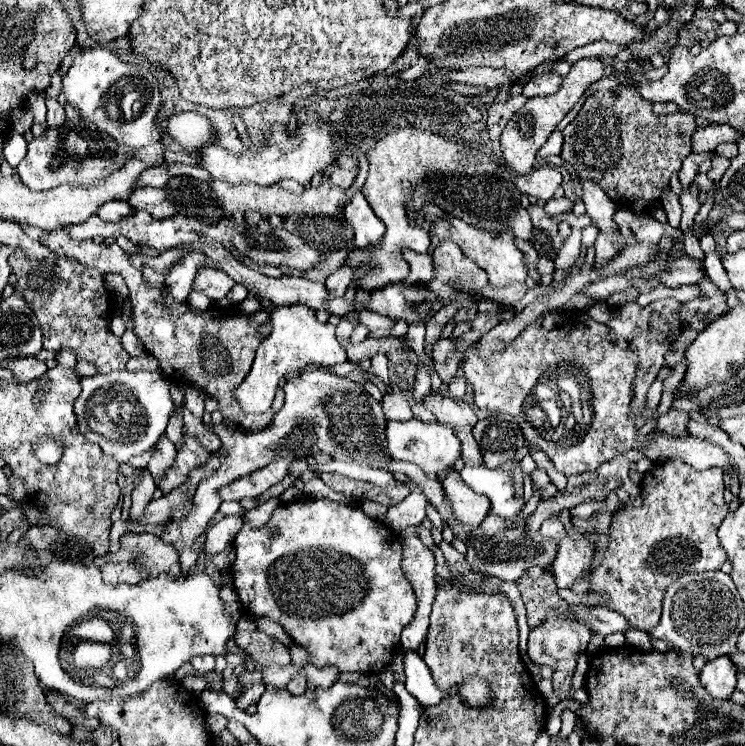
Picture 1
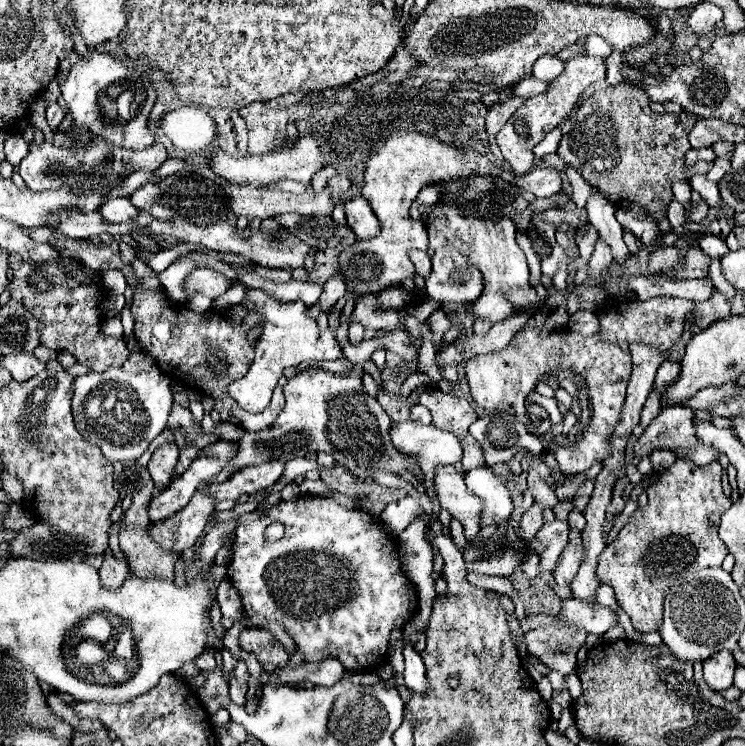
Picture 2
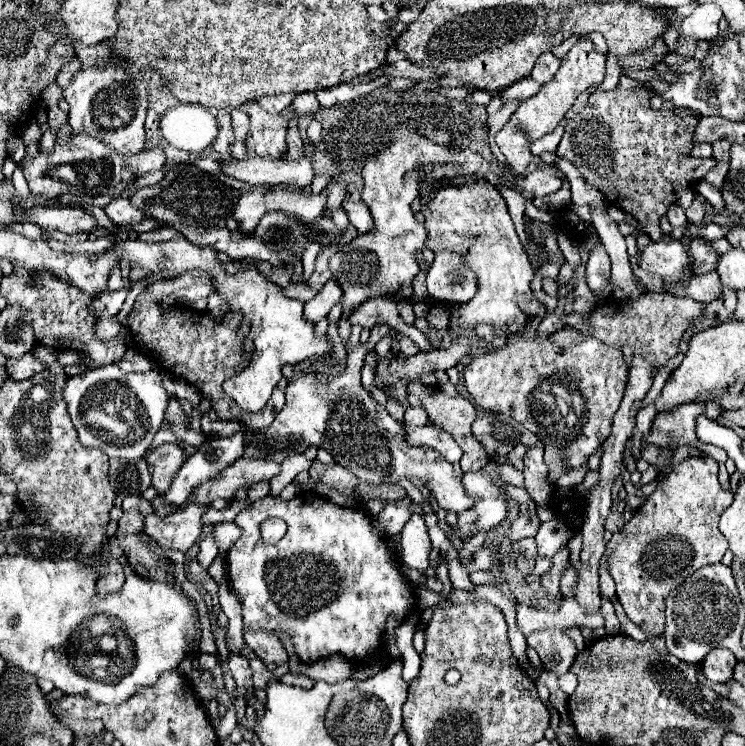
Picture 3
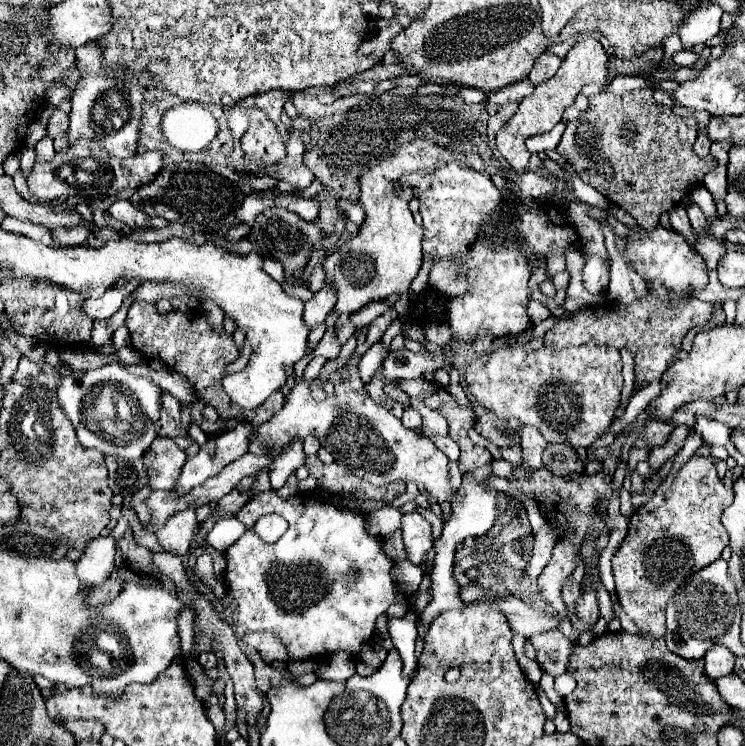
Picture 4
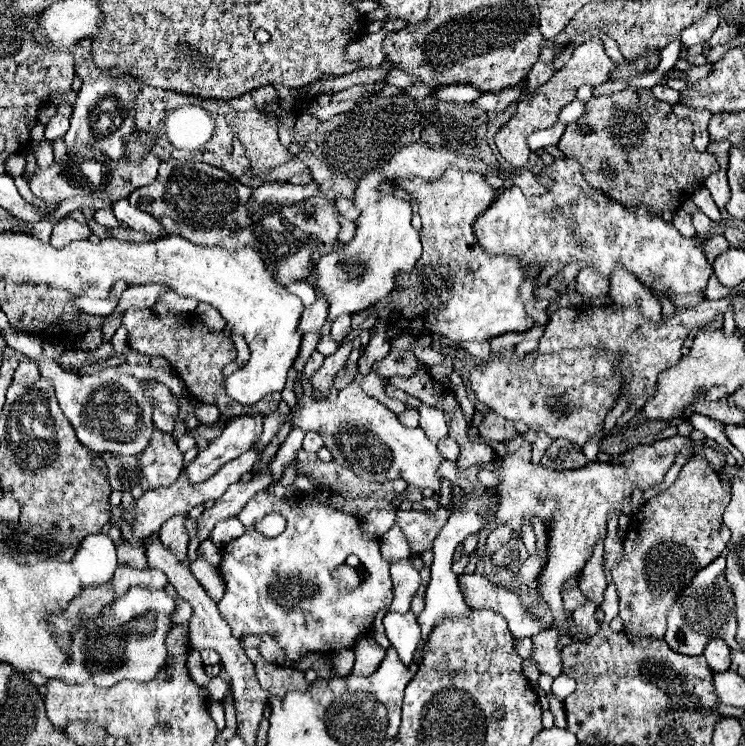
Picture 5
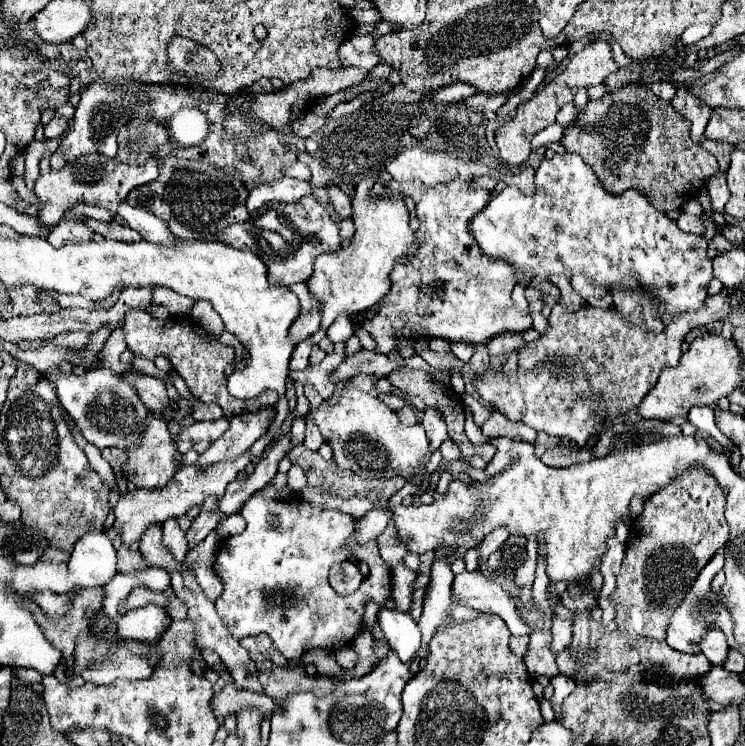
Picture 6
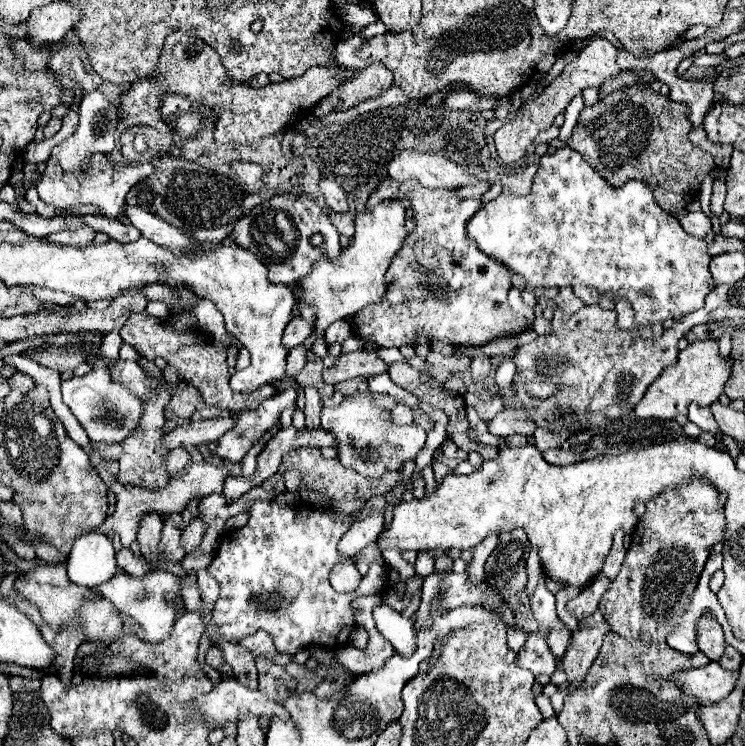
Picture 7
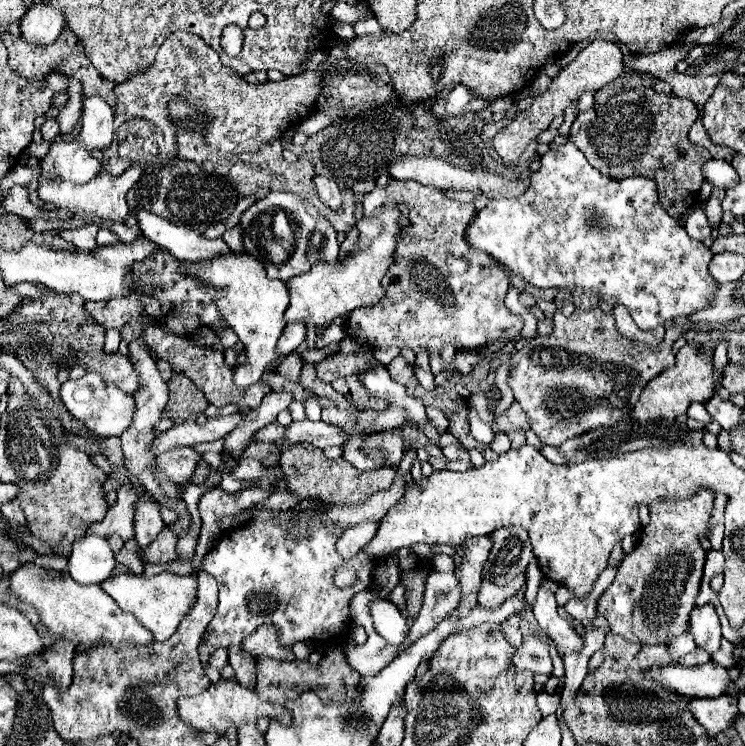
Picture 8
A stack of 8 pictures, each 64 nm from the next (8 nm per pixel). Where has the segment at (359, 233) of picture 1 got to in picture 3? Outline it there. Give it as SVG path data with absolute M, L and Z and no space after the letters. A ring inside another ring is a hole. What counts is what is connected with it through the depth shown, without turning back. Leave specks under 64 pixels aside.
M344 202L342 208L346 210L346 214L350 218L350 224L356 226L360 234L372 230L372 216L370 216L366 204L362 204L362 202Z

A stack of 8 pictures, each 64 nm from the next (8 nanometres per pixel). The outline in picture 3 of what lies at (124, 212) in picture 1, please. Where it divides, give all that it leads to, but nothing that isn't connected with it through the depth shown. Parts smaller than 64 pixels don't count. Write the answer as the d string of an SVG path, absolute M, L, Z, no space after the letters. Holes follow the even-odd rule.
M116 198L104 206L104 212L114 224L140 224L144 220L144 212L134 208L128 198Z

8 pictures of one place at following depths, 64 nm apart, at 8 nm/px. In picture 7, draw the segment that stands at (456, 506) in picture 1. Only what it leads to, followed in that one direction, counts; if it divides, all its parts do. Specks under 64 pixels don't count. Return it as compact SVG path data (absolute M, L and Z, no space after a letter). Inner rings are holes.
M346 396L340 406L322 408L320 420L322 420L322 428L334 432L338 438L338 446L336 446L338 448L338 460L344 466L358 470L358 474L362 474L362 476L382 476L388 470L400 470L406 460L416 458L416 454L420 452L420 448L426 442L426 432L420 426L414 426L414 424L412 426L394 426L394 424L390 424L388 422L388 410L380 408L368 396Z

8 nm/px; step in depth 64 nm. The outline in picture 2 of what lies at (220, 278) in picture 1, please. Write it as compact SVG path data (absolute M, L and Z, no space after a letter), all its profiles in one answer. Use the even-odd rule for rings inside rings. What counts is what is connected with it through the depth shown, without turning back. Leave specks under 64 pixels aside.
M196 268L188 280L186 280L186 294L188 298L196 296L196 292L202 292L208 298L216 298L220 294L224 294L230 286L230 280L224 278L220 272L212 270L212 268ZM198 286L202 290L198 290Z

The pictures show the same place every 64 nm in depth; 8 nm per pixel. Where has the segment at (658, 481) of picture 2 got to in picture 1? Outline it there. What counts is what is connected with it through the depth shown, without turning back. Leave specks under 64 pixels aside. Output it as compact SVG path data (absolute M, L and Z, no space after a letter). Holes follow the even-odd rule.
M670 460L650 470L642 480L640 494L644 498L640 508L614 514L610 526L612 540L600 568L590 574L590 580L592 592L608 594L610 610L626 616L634 628L648 632L660 622L654 618L654 610L662 610L666 586L686 572L722 568L726 554L718 542L716 530L728 514L728 504L724 500L720 468L710 468L710 482L704 482L702 472L682 460Z

